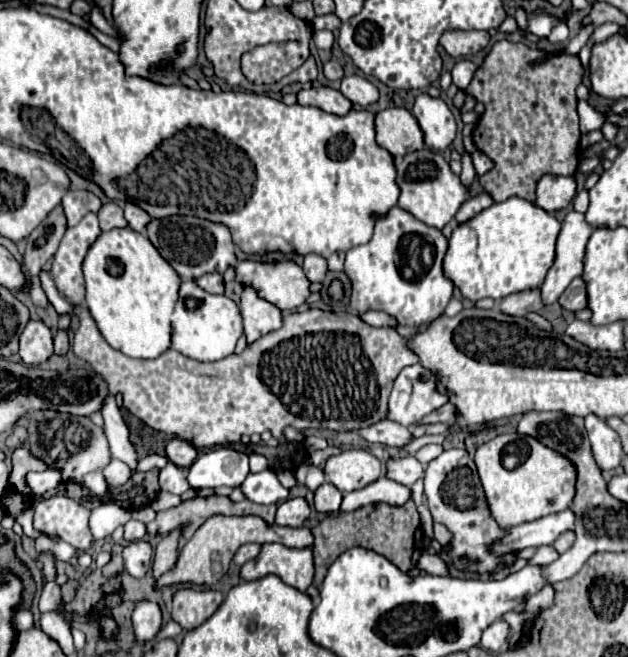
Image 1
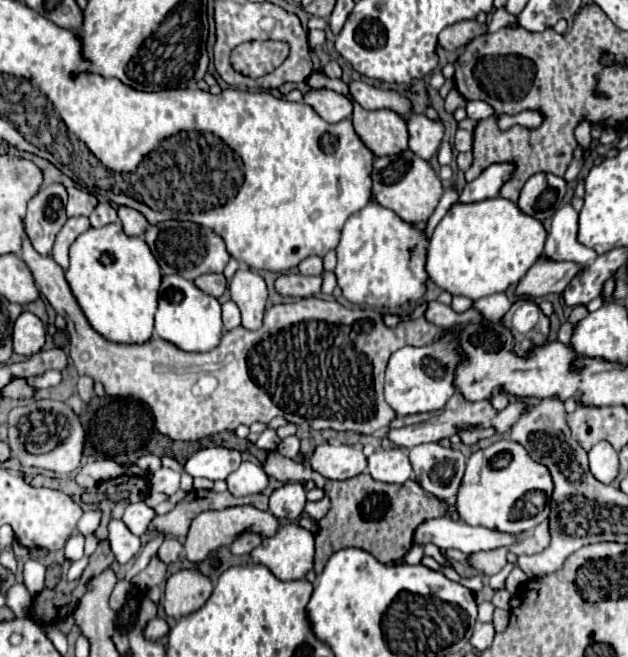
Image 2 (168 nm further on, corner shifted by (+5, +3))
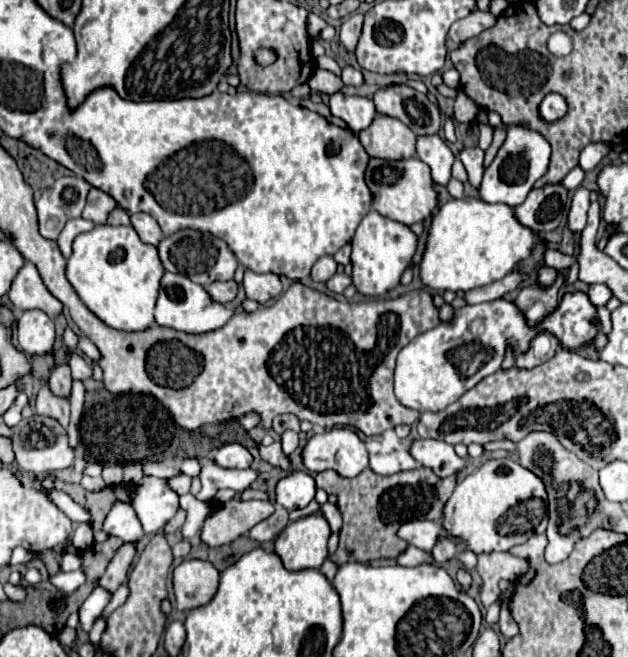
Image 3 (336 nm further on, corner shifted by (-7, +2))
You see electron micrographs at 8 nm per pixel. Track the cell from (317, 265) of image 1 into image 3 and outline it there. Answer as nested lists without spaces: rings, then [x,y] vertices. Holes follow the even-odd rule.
[[[322,256],[322,258],[314,264],[314,268],[312,268],[312,278],[314,278],[316,282],[326,282],[328,278],[334,276],[336,268],[338,268],[338,264],[334,262],[332,256]]]

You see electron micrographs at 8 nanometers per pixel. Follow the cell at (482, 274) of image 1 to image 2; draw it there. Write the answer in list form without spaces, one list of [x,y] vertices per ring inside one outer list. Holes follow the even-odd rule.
[[[504,197],[478,203],[456,201],[428,241],[426,273],[432,283],[452,295],[480,299],[492,293],[502,293],[518,283],[540,259],[544,241],[546,231],[542,223],[520,213],[520,209]]]

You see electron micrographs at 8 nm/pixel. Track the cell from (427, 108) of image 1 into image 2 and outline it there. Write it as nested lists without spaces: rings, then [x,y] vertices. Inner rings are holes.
[[[414,113],[408,121],[408,135],[408,149],[416,157],[430,161],[442,143],[444,125],[442,121],[430,121],[424,113]]]

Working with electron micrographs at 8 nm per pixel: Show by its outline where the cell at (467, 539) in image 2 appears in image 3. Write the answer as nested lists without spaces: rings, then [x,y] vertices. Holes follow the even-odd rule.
[[[406,522],[404,526],[400,526],[398,536],[404,538],[408,544],[430,552],[440,540],[450,540],[454,544],[460,544],[460,538],[452,538],[452,534],[448,534],[448,530],[444,530],[444,526],[440,526],[440,522]]]

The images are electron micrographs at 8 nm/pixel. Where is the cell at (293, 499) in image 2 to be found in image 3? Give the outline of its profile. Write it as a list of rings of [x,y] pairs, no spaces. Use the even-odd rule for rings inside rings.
[[[292,472],[282,478],[276,486],[276,502],[288,512],[296,508],[306,508],[316,494],[314,478],[306,472]]]

